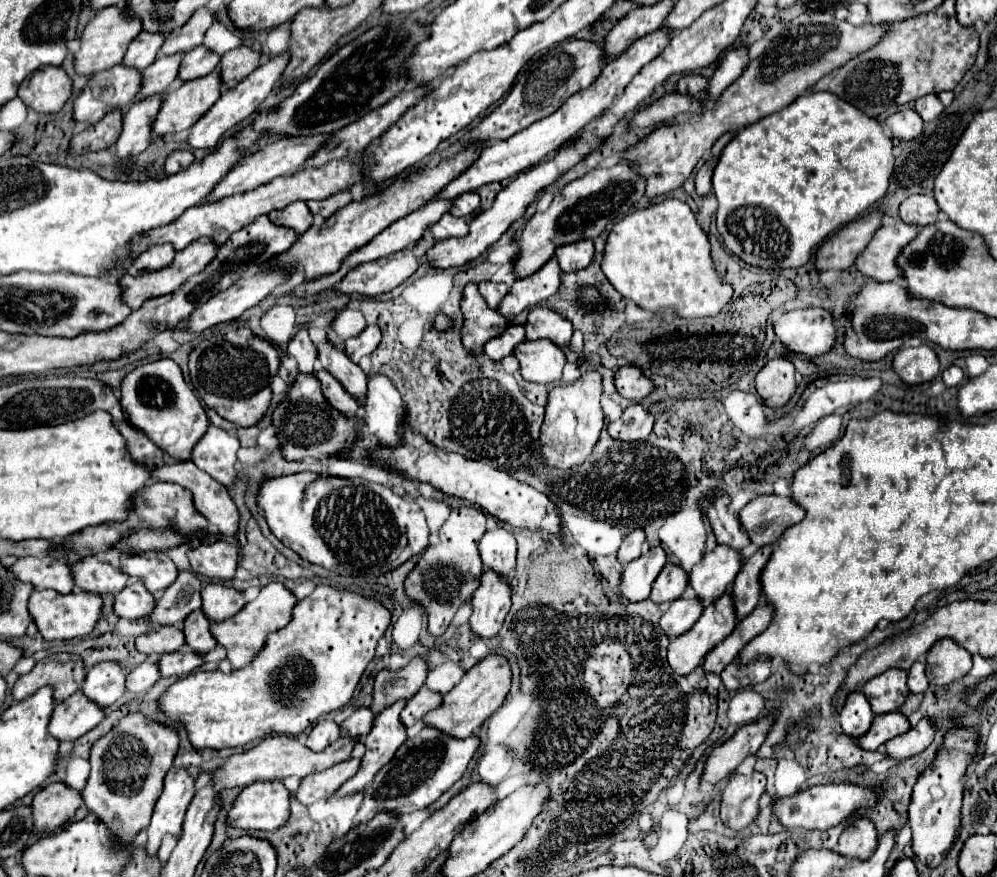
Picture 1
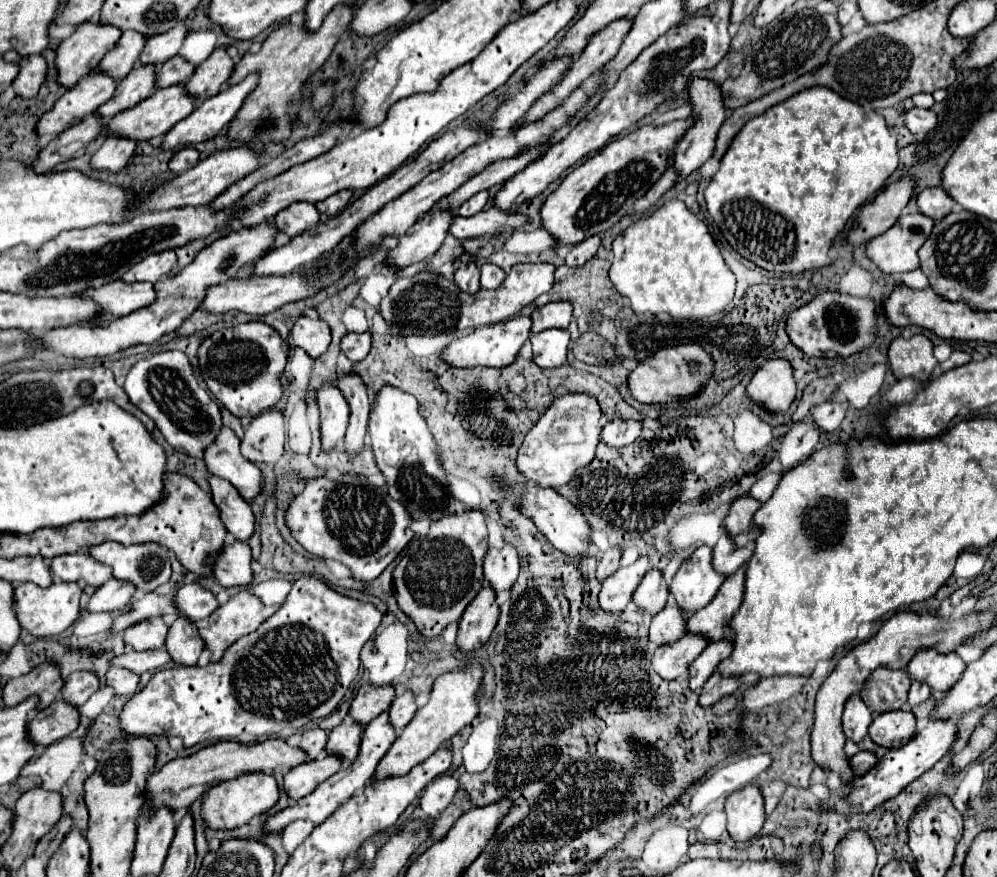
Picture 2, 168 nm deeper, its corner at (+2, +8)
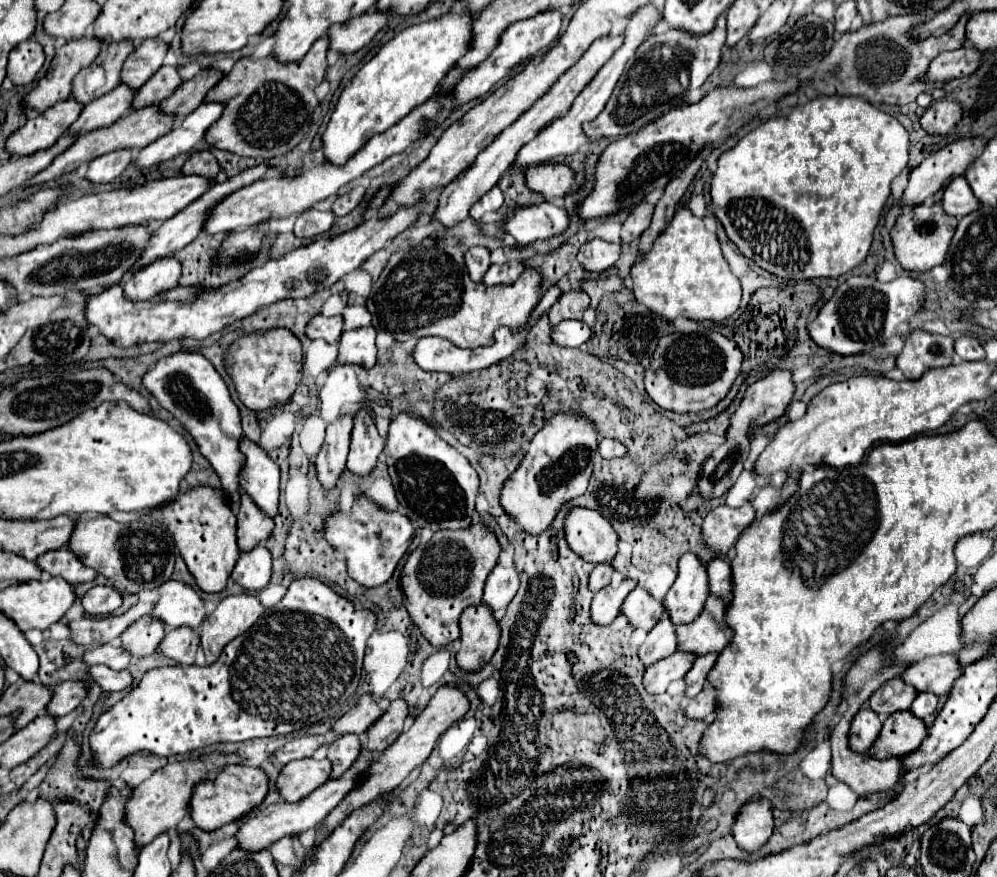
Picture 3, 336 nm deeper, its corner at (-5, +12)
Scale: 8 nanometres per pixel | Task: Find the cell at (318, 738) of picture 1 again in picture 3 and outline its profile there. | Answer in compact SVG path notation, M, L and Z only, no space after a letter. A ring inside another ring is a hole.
M303 736L303 738L295 738L291 742L287 742L285 746L281 746L279 750L273 752L273 758L279 764L287 764L291 760L301 760L301 758L309 758L313 756L313 752L323 746L323 736Z

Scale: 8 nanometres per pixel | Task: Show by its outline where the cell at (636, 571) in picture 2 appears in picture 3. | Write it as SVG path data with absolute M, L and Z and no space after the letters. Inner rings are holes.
M623 580L619 588L611 588L611 586L605 586L603 590L599 590L595 596L593 596L593 602L591 602L591 620L597 624L597 626L607 626L615 620L615 616L619 614L619 608L625 600L625 596L635 588L635 582L633 580Z

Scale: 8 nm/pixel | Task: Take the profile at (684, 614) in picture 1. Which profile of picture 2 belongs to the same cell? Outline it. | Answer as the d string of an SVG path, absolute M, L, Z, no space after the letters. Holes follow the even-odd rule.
M672 600L664 606L664 610L660 610L650 624L650 642L656 646L662 644L672 644L676 640L680 640L686 632L684 624L686 624L688 616L684 612L680 612L680 608L676 608L676 604L672 604Z

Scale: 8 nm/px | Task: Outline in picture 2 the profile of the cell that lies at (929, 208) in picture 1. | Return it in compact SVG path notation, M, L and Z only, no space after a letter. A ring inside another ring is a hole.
M936 186L936 188L924 188L922 192L918 192L916 206L924 216L932 220L940 220L954 208L954 200L940 186Z

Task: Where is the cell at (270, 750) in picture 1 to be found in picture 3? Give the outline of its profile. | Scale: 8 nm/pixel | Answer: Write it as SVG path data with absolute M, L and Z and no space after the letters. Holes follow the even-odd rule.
M213 752L213 754L207 754L203 758L167 764L167 766L159 768L153 776L149 776L145 782L141 782L133 790L131 800L125 804L125 822L135 832L135 850L139 852L155 836L159 836L159 834L169 832L171 828L175 828L177 822L187 814L193 786L197 782L201 782L201 780L215 778L223 770L223 766L227 766L227 764L241 764L241 758L235 756L235 754Z

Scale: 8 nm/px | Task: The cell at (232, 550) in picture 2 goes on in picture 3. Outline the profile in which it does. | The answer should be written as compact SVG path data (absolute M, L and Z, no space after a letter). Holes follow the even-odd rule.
M259 544L255 550L241 554L231 578L247 590L261 590L271 580L271 562L271 552Z

